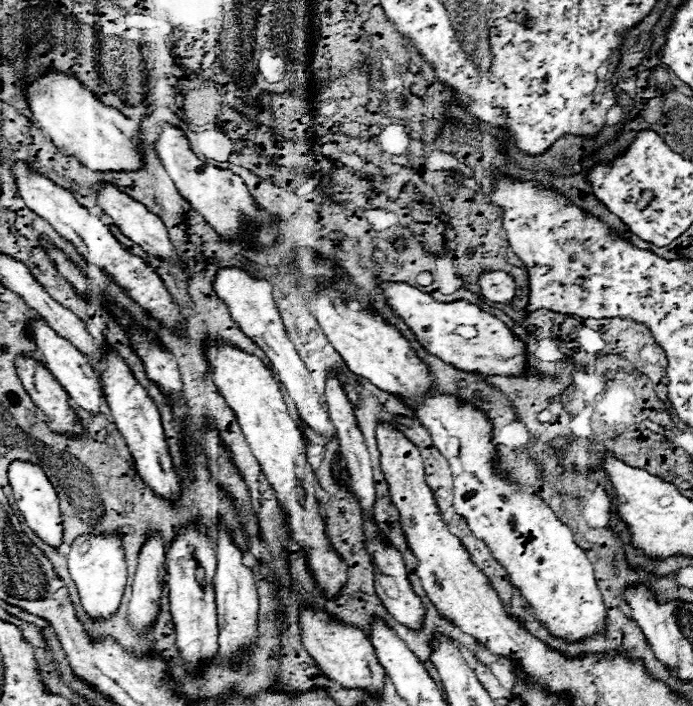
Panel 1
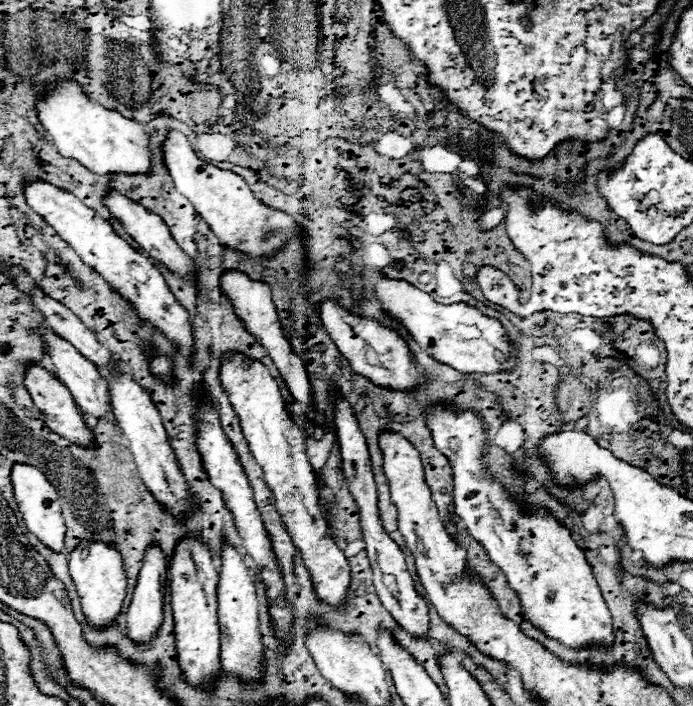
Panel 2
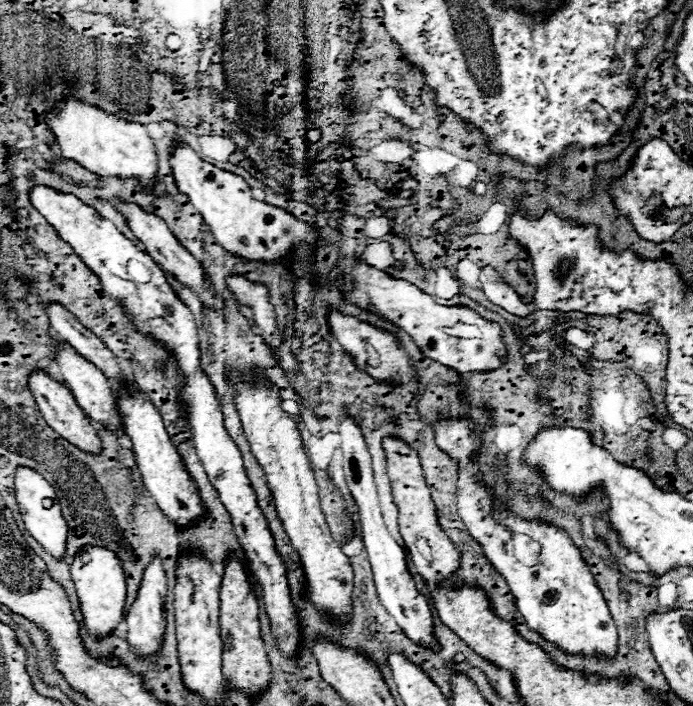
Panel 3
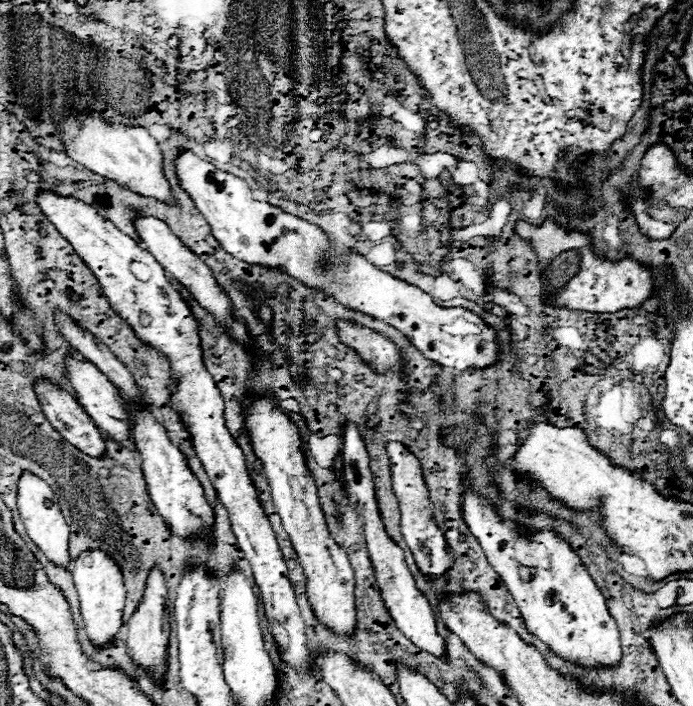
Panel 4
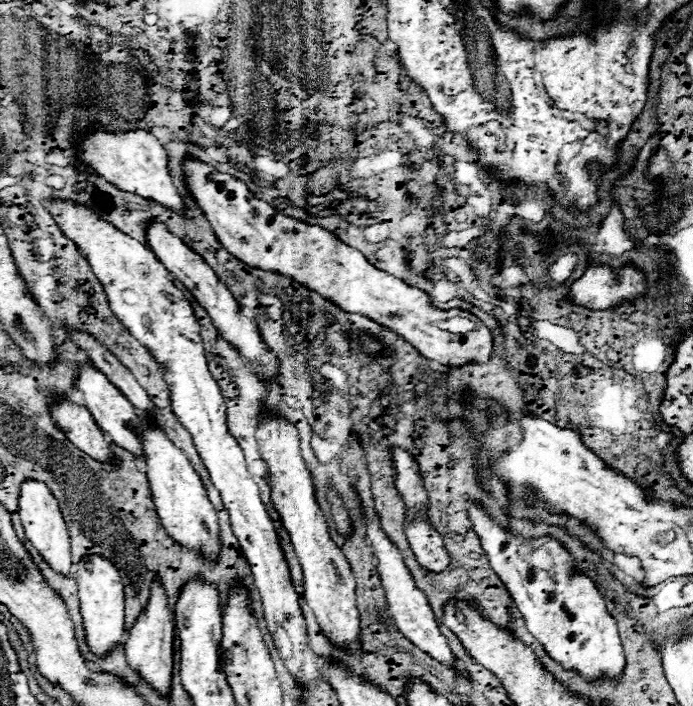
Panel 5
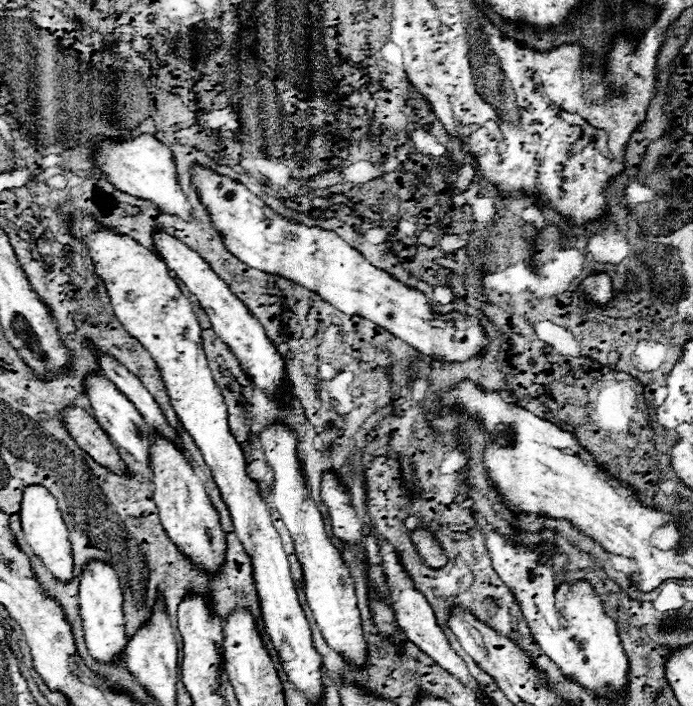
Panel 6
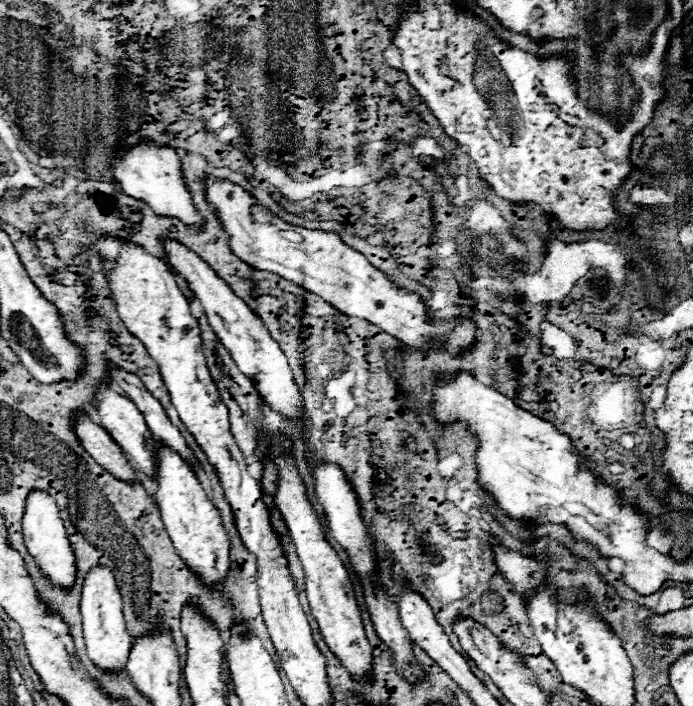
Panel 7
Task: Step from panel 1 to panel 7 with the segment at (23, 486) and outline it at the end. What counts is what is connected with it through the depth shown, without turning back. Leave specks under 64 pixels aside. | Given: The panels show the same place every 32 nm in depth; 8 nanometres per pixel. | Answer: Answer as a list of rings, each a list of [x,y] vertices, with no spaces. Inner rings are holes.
[[[34,490],[26,498],[24,516],[22,516],[22,532],[28,546],[28,552],[36,558],[38,566],[50,576],[54,584],[72,586],[76,582],[76,560],[74,550],[68,540],[68,532],[64,528],[64,522],[60,518],[60,512],[56,508],[54,498],[44,490]]]

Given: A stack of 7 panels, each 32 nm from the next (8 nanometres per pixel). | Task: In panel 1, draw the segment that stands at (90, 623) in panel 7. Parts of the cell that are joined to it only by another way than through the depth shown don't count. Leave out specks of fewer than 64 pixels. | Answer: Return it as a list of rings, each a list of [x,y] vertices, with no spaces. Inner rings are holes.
[[[82,534],[74,538],[74,542],[70,544],[70,552],[68,552],[68,568],[78,588],[82,606],[88,614],[106,618],[112,612],[116,612],[122,600],[122,594],[124,594],[124,588],[126,588],[126,578],[128,578],[122,540],[118,536]]]

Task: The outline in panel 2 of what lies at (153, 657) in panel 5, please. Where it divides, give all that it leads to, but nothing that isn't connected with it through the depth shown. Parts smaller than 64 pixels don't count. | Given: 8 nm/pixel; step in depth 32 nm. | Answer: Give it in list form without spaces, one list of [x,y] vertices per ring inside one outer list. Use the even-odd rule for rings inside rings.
[[[152,546],[146,550],[144,558],[142,558],[142,568],[138,572],[136,578],[136,586],[132,592],[132,600],[126,612],[126,626],[130,630],[130,636],[134,640],[142,640],[146,644],[152,642],[152,636],[156,634],[158,626],[162,624],[162,600],[164,600],[164,592],[166,592],[166,562],[164,562],[164,554],[158,546]]]

